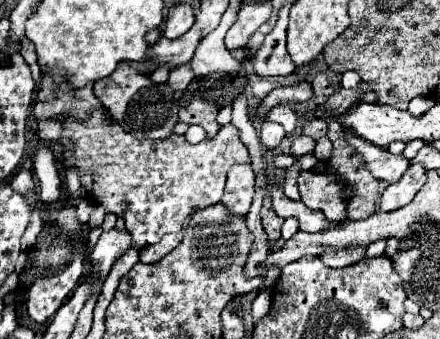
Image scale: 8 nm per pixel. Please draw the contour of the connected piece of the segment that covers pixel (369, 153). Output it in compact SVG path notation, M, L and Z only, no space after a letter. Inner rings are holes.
M345 132L345 134L349 144L355 146L357 152L361 152L361 156L365 158L365 166L375 178L401 178L409 168L409 160L405 156L395 156L387 152L387 148L377 148L367 140L353 136L353 132Z

